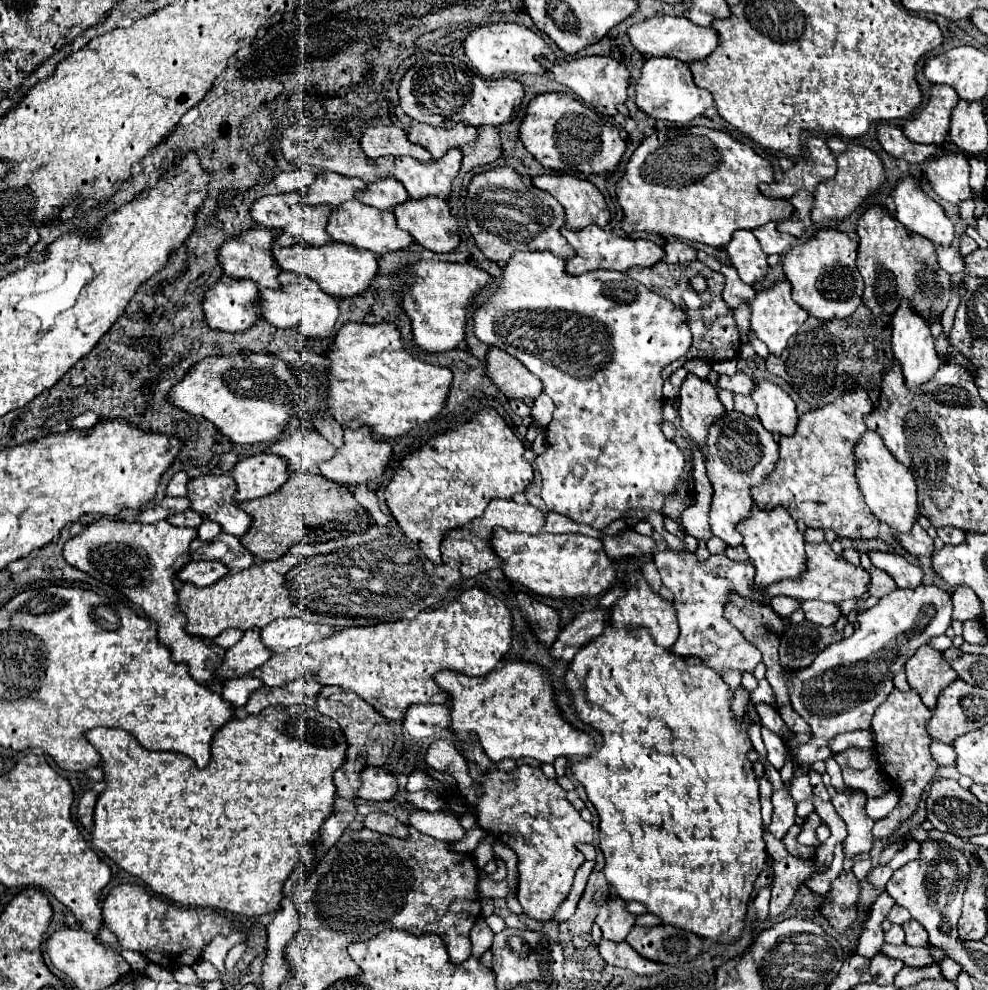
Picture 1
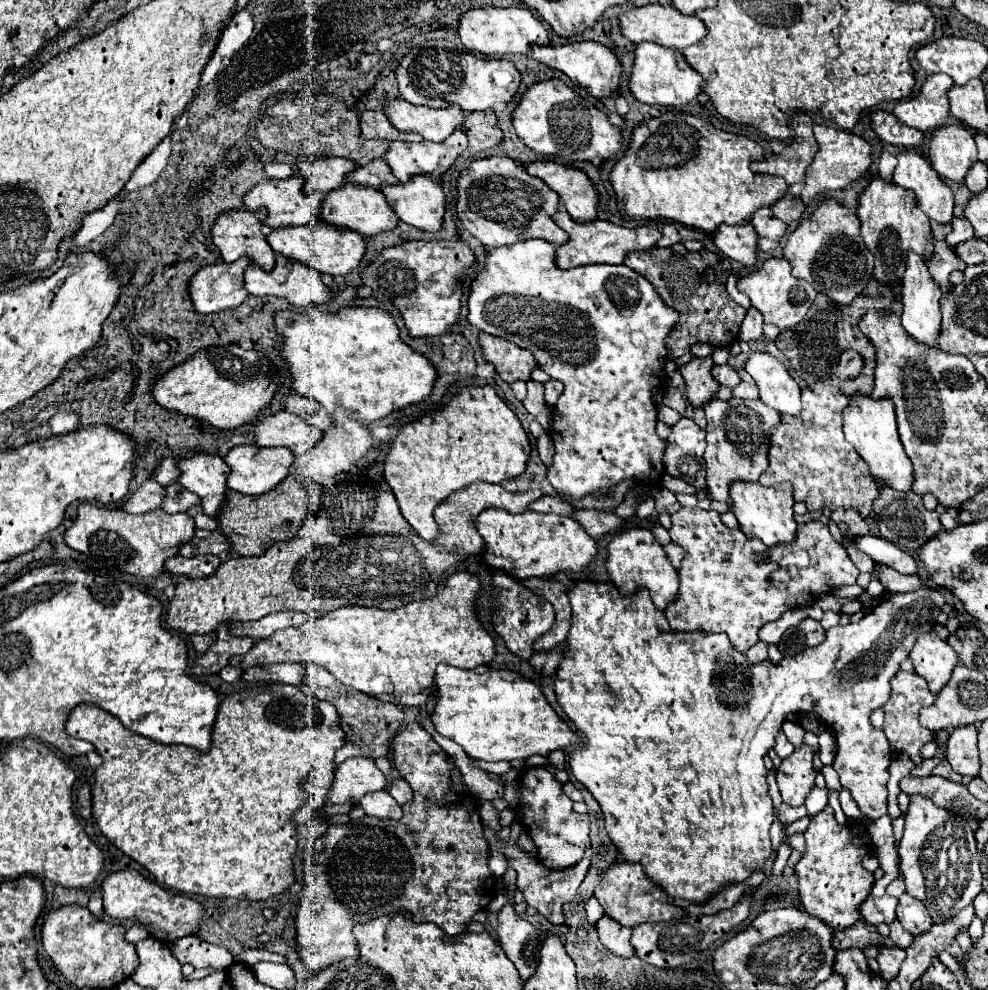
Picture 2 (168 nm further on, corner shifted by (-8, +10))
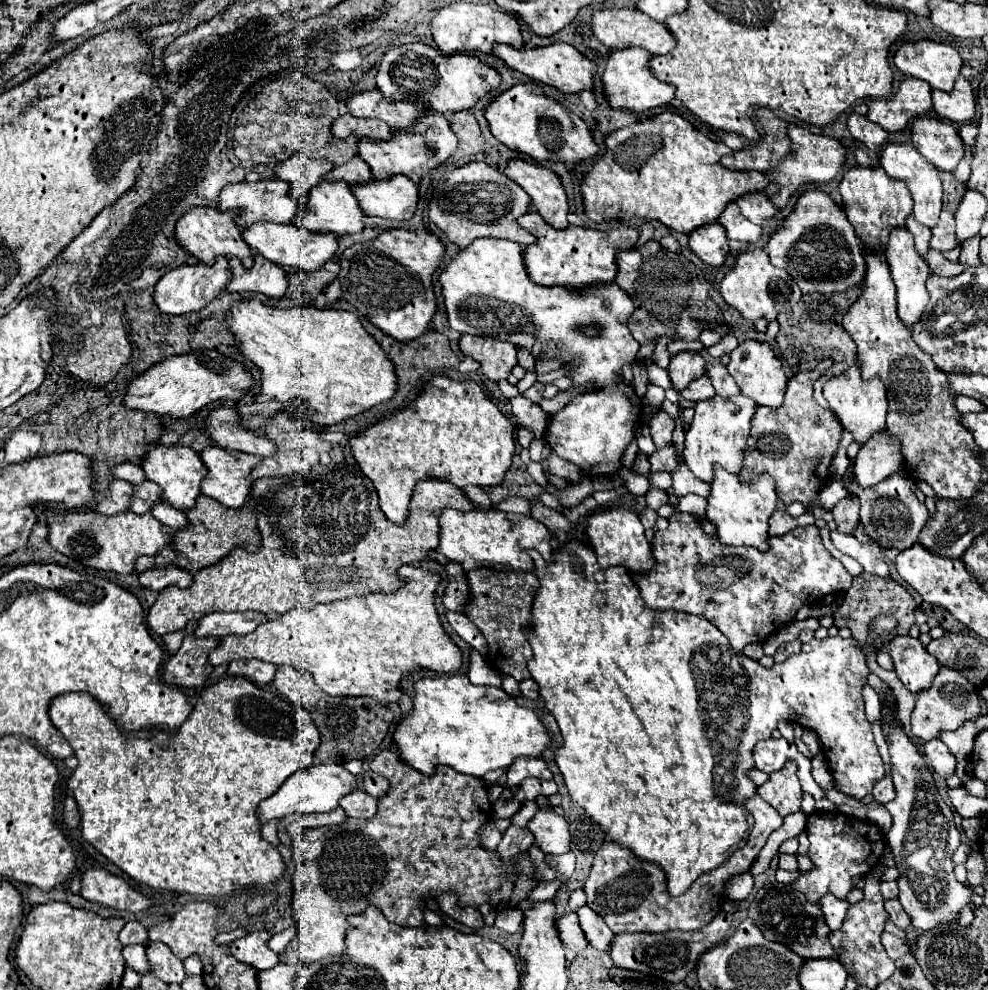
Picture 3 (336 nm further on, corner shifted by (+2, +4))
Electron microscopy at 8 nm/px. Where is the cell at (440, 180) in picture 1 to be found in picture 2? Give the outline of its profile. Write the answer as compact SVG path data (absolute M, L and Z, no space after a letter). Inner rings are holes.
M457 129L443 143L393 141L385 155L385 161L401 183L411 181L415 175L429 175L431 179L441 181L441 175L455 163L465 147L467 137L461 129Z

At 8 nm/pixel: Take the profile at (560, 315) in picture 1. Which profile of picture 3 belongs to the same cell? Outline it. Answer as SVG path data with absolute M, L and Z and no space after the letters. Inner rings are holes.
M475 239L469 247L461 249L457 257L439 275L441 293L445 297L445 309L451 329L469 335L495 337L499 341L515 343L515 347L527 349L533 355L545 353L549 357L559 355L571 361L575 371L569 375L573 383L595 383L593 393L585 393L573 399L563 411L555 413L547 425L545 441L563 459L575 463L591 475L613 475L621 469L621 457L629 441L635 437L641 417L641 399L619 377L623 363L633 363L639 351L639 343L627 329L627 319L633 313L633 301L621 291L617 283L605 283L603 287L587 287L583 291L567 291L565 287L541 287L535 285L523 267L523 249L519 243L507 239ZM595 325L603 327L597 337L587 337L577 327Z

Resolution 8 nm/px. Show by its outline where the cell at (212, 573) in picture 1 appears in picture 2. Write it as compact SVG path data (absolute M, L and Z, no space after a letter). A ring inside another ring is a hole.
M197 555L197 557L171 557L165 561L165 569L173 575L189 575L189 577L209 577L221 565L217 555Z

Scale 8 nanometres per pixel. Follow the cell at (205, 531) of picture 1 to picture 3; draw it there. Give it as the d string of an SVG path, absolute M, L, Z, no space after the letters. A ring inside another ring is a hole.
M157 501L157 503L151 507L151 515L153 515L157 521L161 521L165 527L173 529L173 531L187 527L185 513L179 511L179 509L175 509L175 507L171 507L171 505L165 503L165 501Z

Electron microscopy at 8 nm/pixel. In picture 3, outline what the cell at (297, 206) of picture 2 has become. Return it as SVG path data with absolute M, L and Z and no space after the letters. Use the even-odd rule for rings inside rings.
M263 179L263 181L255 181L255 183L235 183L235 185L227 185L223 187L221 195L219 195L219 209L227 211L227 209L239 209L237 215L237 225L239 229L245 229L253 223L259 221L271 221L271 223L291 223L293 217L299 211L299 203L291 199L289 195L289 185L279 181L279 179Z

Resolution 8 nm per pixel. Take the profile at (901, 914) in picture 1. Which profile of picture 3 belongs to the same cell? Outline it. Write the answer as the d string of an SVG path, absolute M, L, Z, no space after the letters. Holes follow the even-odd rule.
M823 895L823 899L819 901L819 905L821 905L821 911L825 913L829 929L833 929L833 931L839 929L841 923L843 923L843 919L845 919L845 913L849 909L849 903L837 899L835 895Z

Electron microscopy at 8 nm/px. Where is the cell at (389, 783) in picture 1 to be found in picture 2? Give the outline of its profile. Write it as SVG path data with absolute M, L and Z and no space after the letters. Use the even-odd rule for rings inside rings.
M353 757L337 767L329 803L359 803L361 797L387 787L385 775L377 769L371 757Z

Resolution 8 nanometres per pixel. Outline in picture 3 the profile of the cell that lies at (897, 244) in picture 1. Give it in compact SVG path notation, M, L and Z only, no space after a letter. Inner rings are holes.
M855 165L843 175L839 183L839 193L845 203L847 219L855 227L855 233L859 235L863 245L885 257L883 249L887 245L891 229L905 227L905 219L913 211L913 199L911 193L907 191L907 185L899 183L897 179L891 181L881 165L877 167Z

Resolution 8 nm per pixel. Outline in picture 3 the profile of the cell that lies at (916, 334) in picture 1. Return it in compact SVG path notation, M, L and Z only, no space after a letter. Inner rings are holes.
M907 229L891 231L889 241L887 241L887 249L885 249L885 257L891 267L891 277L895 281L895 287L897 287L897 313L899 313L901 321L911 327L921 319L921 315L927 307L929 293L925 289L925 281L931 271L929 271L927 263L921 259L921 255L917 253L915 243L913 243L913 235Z

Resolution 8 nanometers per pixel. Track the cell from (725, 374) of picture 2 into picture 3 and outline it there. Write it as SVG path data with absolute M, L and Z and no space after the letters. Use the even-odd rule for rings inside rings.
M707 375L691 381L691 383L681 391L681 397L685 397L687 401L695 401L695 403L697 403L697 401L711 399L713 395L715 395L715 389L713 389L713 385L711 385L711 381L709 381Z

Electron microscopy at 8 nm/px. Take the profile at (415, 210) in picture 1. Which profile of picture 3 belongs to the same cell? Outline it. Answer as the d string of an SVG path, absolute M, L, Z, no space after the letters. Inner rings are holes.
M393 175L391 179L361 185L351 185L353 195L365 215L383 219L409 219L413 217L419 201L417 185L405 175Z

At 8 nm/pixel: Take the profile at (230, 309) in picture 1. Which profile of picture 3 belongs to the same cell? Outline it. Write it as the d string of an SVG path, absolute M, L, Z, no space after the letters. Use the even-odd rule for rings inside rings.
M225 257L215 259L215 263L211 267L201 265L201 263L179 265L179 267L167 271L157 281L155 291L153 291L153 301L159 307L159 311L167 313L167 315L185 315L185 313L191 313L191 311L199 311L225 289L229 279L231 279L231 273L229 273L229 263L227 263Z

